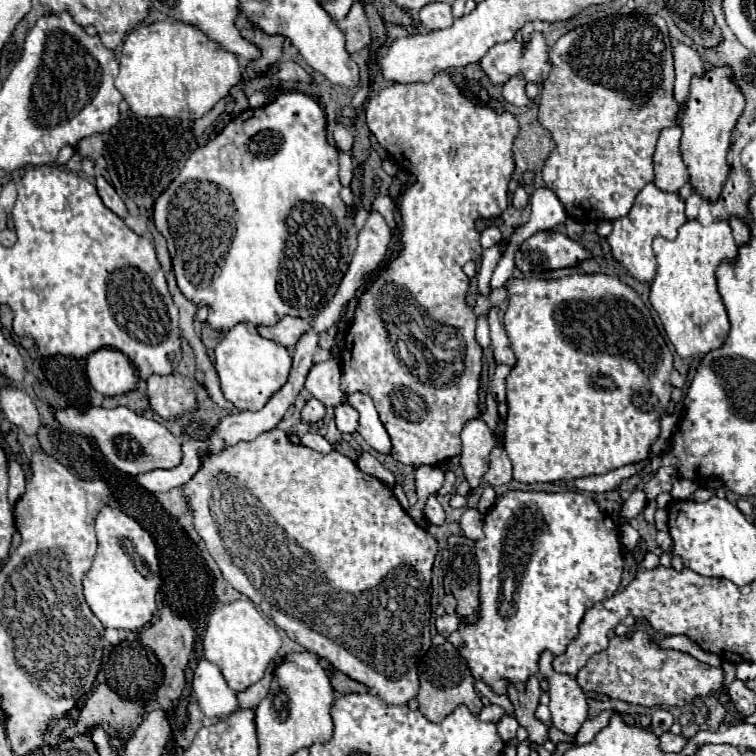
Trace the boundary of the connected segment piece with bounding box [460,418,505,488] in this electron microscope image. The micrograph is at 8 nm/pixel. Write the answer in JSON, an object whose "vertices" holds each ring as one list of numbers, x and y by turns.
{"vertices":[[474,418,464,424,464,430,460,434,462,438,460,466,472,488,478,486,484,472,488,470,490,450,496,446,496,437,503,438,504,428,504,422,500,422,495,429,490,430,482,418]]}

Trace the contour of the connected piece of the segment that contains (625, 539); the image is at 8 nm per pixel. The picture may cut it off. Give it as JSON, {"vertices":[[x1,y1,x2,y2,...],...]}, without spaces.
{"vertices":[[624,524,624,526,620,528,620,538,622,538,622,544,626,546,626,550,628,550,628,552,632,552,640,536,638,536,638,532,636,532,630,524]]}

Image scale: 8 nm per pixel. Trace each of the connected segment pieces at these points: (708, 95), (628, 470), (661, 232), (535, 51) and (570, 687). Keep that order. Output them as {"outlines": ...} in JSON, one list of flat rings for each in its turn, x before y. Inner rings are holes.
{"outlines":[[[712,68,706,70,702,78,692,78,690,96,680,122,684,130,680,154,684,164,688,166,692,190,698,192,708,202,714,202,720,196,722,186,730,174,726,154,730,148,730,136,736,126,736,118,742,114,742,110,744,110,744,96,734,86,728,68]],[[648,460,640,462,640,464,628,464,622,466,618,470,612,470,608,474,600,474,600,476,586,476,586,478,576,478,572,482,556,482,556,484,566,484,570,488,578,488,582,492,596,492,596,494,604,494,604,492,612,492,616,490,616,486,624,480,630,478,632,474,636,474,642,466,646,466]],[[646,184,636,200,632,210,624,216,612,222,614,230,608,236,608,244,612,248,614,258,640,282,652,282,654,274,656,274,656,258,652,252,652,240,656,236,664,236,664,238,676,238,678,228,686,222,684,216,684,202,680,200,678,194,672,192,662,192,658,190,654,184]],[[534,32,532,40,526,44,518,44,514,38,496,44,488,50,488,54,480,60,480,70,490,78,492,84,504,84,512,76,520,76,526,82,542,84,548,78,548,46,542,32]],[[550,651,541,654,538,662,540,676,548,680,550,690,550,712,552,724,564,734,574,736,580,726,588,718,588,702,586,694,578,686,578,682,568,674,554,672,552,661,554,655]]]}

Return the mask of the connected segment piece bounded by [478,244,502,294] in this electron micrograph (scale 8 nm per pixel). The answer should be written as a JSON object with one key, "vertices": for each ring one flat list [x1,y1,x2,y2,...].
{"vertices":[[496,244,496,246,492,246,492,248,486,248,484,252,482,252,482,264,480,264,480,270,478,270,478,290,482,292,482,294,490,294,490,276,492,276,492,272,494,272,494,268,496,268,496,264,498,264,498,260,500,260,500,244]]}

